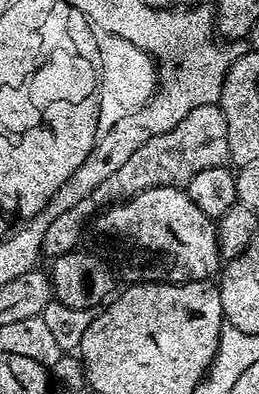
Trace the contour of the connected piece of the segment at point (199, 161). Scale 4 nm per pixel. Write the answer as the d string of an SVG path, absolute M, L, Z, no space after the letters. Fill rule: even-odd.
M219 104L198 106L198 110L190 110L178 126L150 138L150 142L142 142L134 154L110 178L106 178L92 192L82 199L70 210L55 213L49 224L42 228L39 249L45 257L55 258L73 251L80 240L80 235L86 232L90 221L101 210L139 192L154 190L155 188L184 188L201 170L210 170L210 166L225 166L229 163L228 139L226 138L226 118L222 114Z

